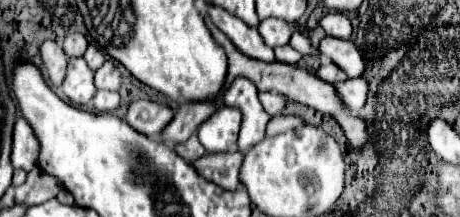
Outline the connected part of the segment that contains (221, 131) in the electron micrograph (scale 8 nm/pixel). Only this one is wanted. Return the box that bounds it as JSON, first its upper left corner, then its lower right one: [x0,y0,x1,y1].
[197,106,241,154]

